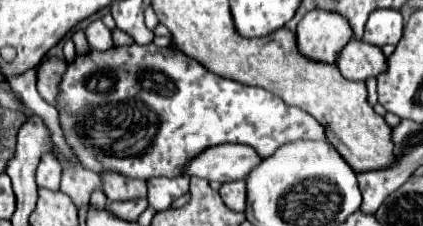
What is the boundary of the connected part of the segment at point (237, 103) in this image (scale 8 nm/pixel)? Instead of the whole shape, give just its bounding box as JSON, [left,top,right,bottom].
[59,43,327,179]

